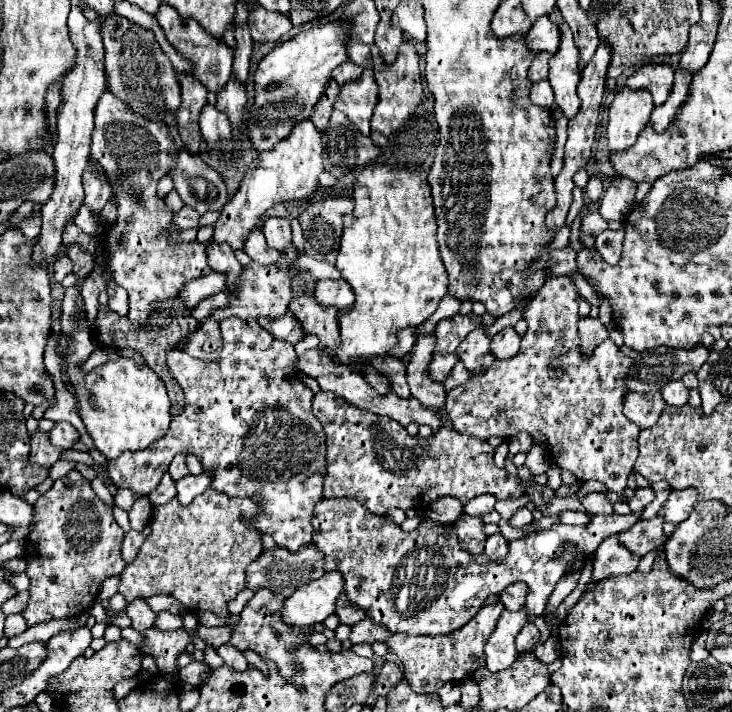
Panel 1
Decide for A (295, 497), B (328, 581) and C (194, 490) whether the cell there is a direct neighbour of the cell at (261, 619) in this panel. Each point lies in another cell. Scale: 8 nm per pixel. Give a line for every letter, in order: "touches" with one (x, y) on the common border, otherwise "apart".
A: apart
B: touches (287, 623)
C: apart

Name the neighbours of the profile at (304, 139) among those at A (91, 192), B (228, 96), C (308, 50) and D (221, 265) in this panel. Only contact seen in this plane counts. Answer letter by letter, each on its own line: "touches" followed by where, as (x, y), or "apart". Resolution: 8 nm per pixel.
A: apart
B: apart
C: touches (287, 135)
D: touches (223, 242)

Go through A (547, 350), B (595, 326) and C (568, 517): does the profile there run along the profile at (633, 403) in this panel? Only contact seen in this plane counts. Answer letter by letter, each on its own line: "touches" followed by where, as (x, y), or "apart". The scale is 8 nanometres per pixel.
A: touches (625, 415)
B: apart
C: apart

